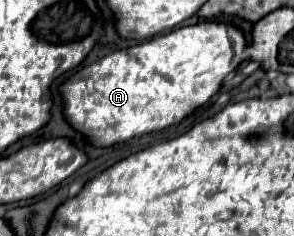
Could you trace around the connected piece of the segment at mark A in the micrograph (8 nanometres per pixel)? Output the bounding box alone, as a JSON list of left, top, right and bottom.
[60,21,246,147]

